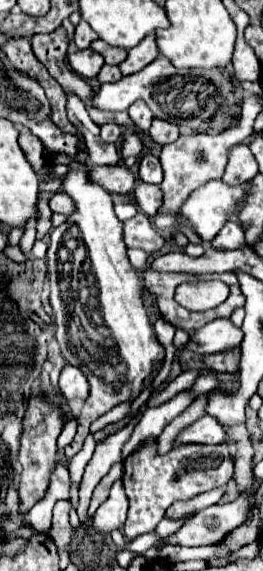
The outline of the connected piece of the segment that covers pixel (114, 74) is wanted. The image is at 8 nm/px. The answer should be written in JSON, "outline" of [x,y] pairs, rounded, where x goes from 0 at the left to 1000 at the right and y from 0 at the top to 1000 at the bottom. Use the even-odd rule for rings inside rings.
{"outline":[[[392,116],[384,119],[384,126],[369,130],[369,140],[376,144],[437,144],[437,140],[452,140],[468,130],[460,130],[460,123],[452,123],[452,116]]]}

